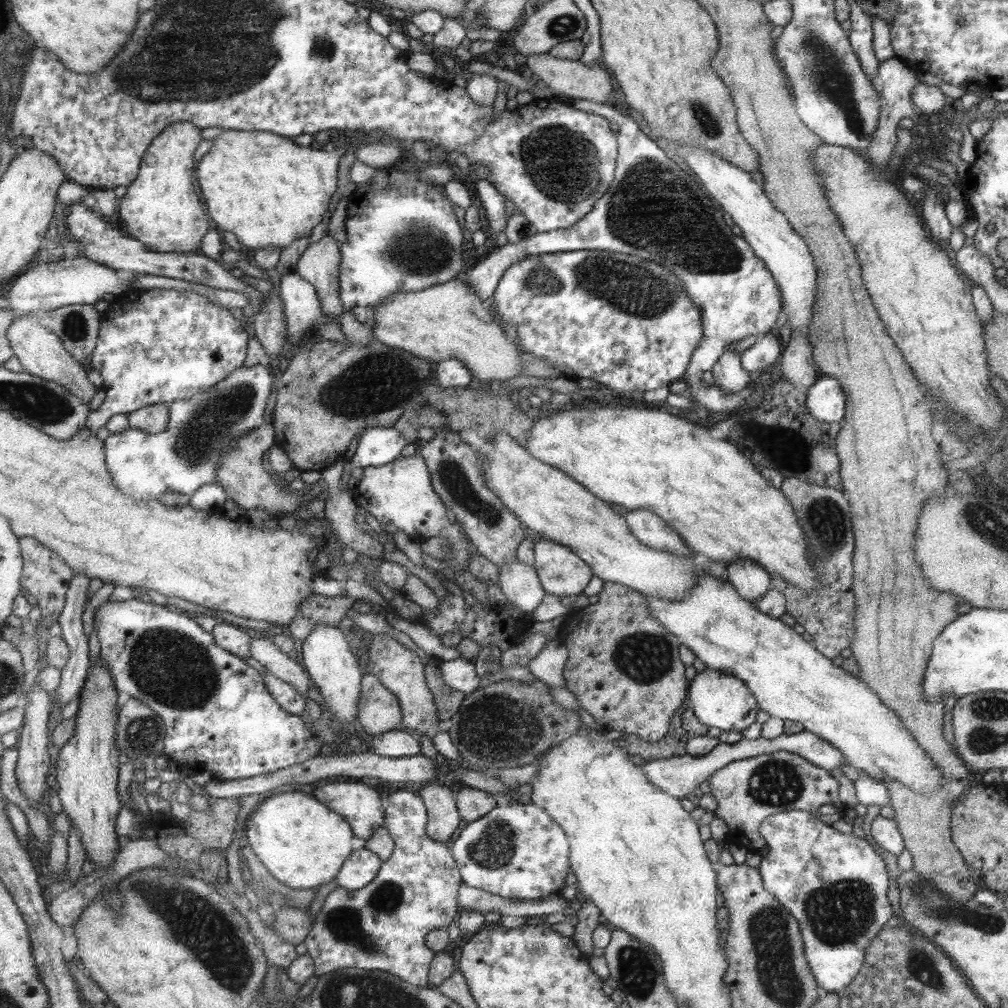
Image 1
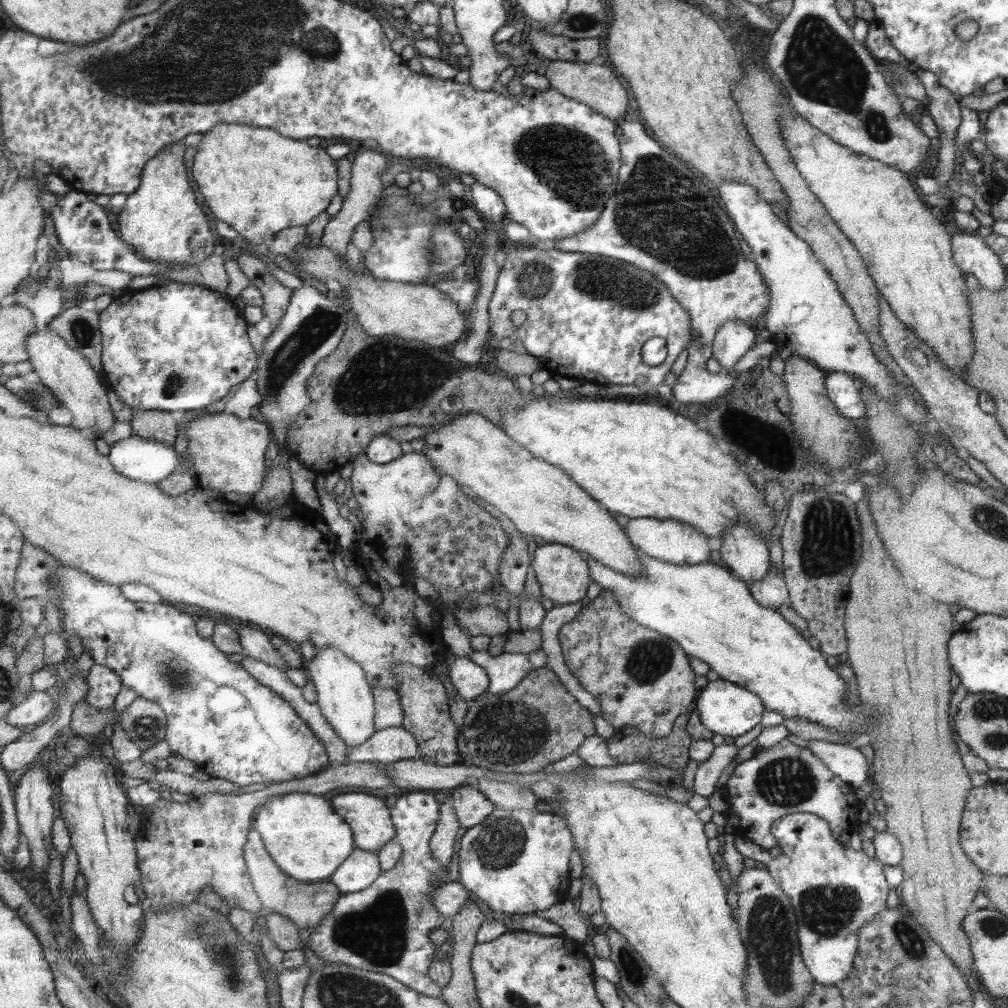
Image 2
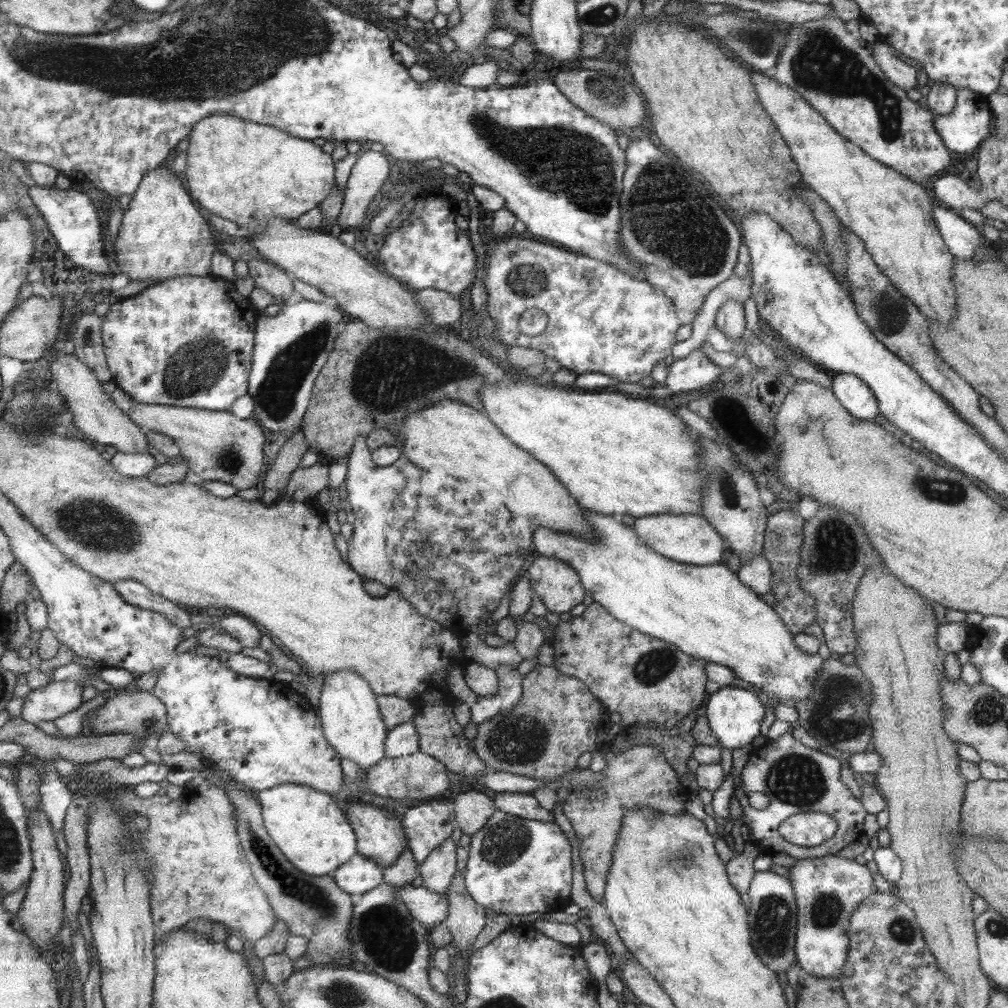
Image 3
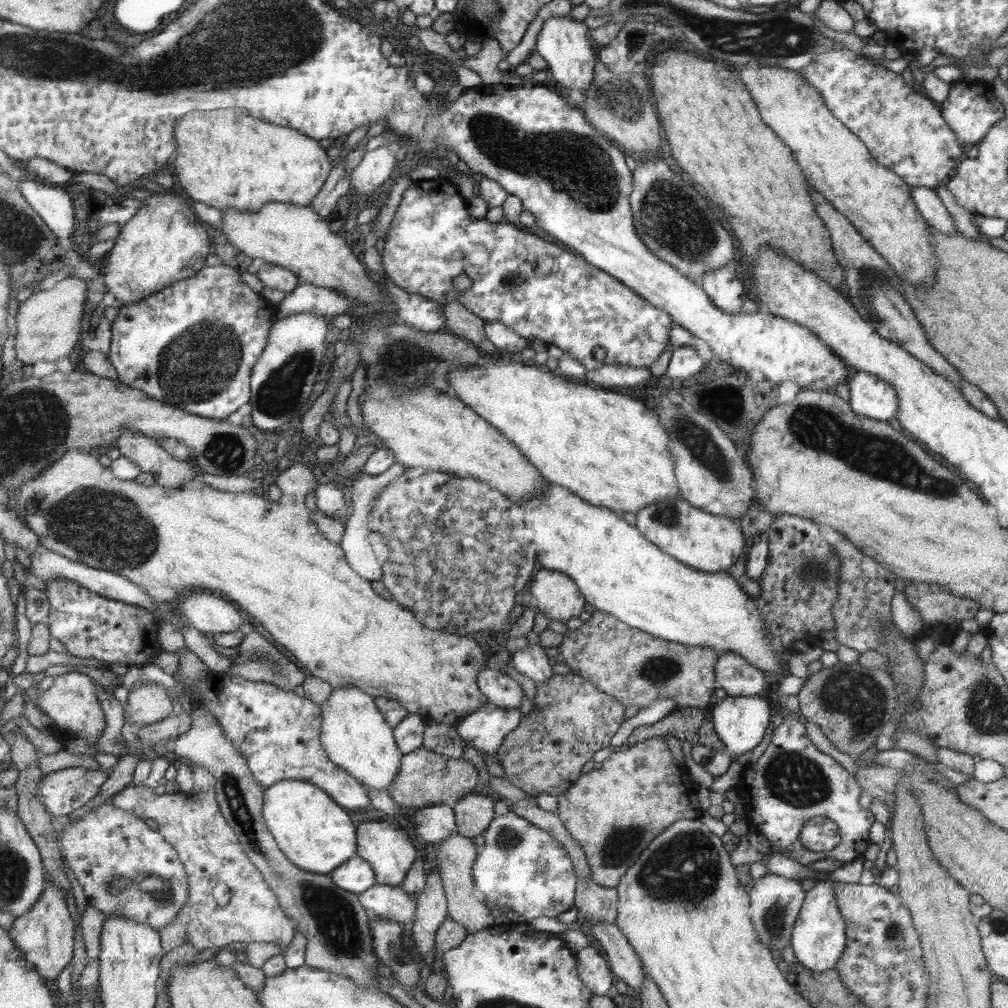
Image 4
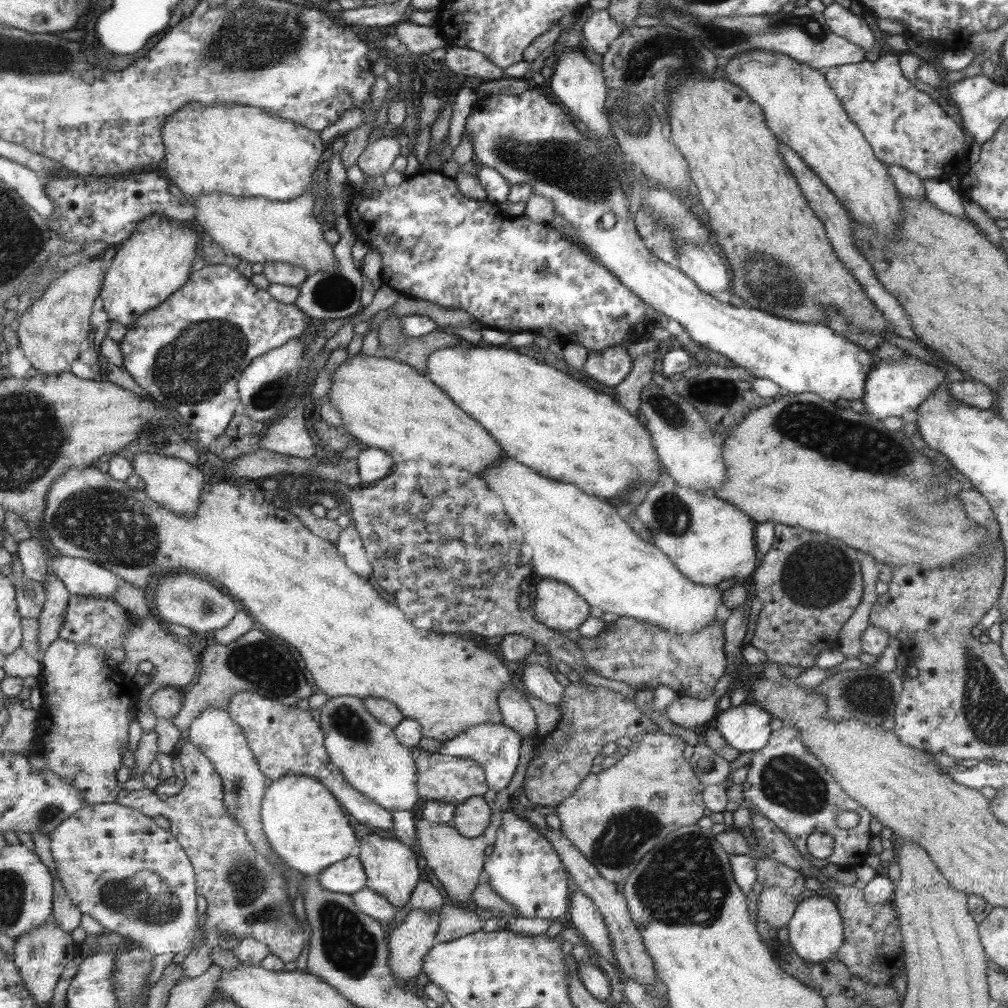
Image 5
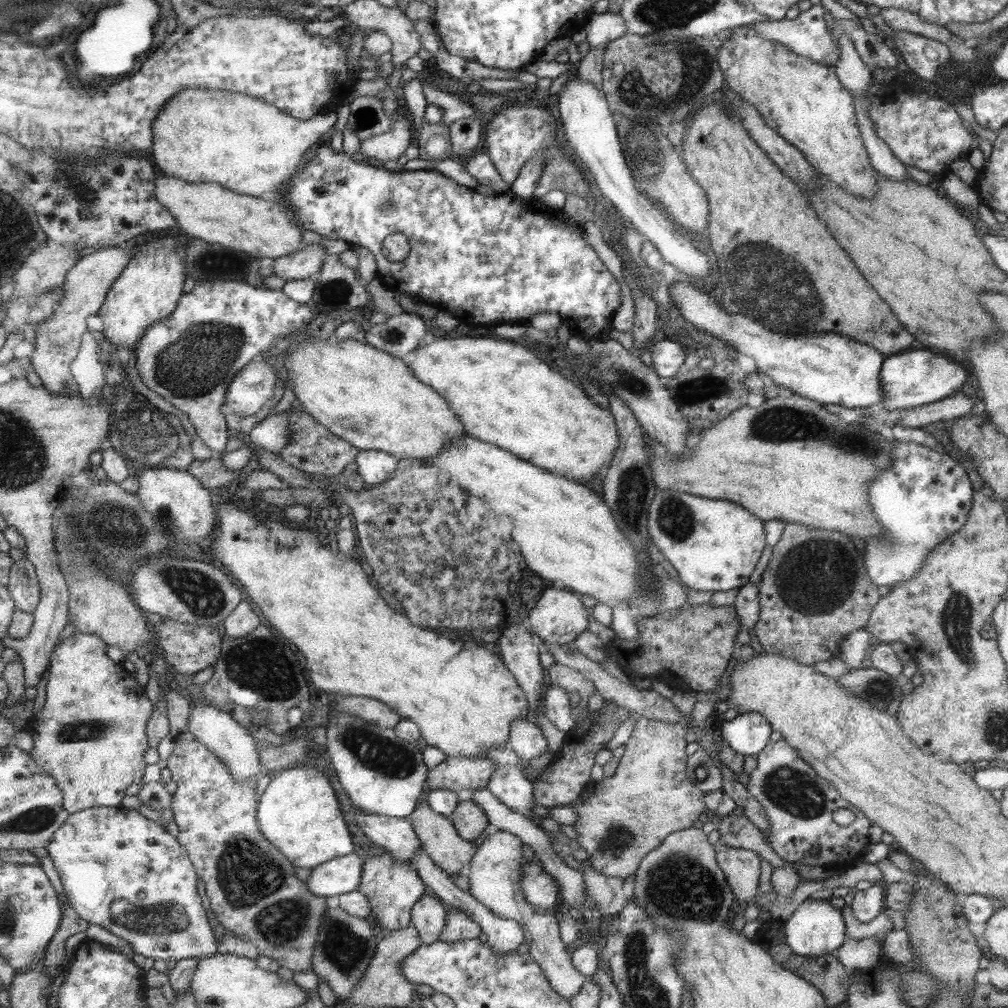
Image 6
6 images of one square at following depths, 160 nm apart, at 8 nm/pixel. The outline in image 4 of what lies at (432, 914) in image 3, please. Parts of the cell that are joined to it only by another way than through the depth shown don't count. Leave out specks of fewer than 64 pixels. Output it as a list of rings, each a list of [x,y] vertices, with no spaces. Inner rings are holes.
[[[375,883],[358,894],[358,901],[371,919],[381,917],[400,925],[409,925],[414,920],[416,902],[398,886]]]

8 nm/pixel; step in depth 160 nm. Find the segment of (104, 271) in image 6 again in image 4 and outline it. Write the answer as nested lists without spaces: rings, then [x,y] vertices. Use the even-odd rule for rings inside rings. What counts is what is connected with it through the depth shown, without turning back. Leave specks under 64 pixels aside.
[[[67,276],[60,280],[52,289],[39,291],[19,306],[16,322],[17,336],[14,350],[18,360],[23,364],[37,364],[39,361],[56,363],[60,358],[68,357],[75,344],[81,338],[81,316],[83,316],[83,304],[87,300],[87,284],[79,278]]]

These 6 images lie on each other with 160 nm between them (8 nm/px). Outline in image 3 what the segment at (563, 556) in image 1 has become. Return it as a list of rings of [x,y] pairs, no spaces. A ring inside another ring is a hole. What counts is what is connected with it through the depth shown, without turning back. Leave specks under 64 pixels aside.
[[[537,556],[525,574],[549,612],[567,613],[587,593],[574,568],[555,558]]]

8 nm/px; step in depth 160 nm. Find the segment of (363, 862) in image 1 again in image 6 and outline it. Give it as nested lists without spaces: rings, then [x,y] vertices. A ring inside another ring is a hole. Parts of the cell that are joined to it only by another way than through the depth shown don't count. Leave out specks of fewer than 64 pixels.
[[[346,854],[314,866],[307,886],[315,896],[331,896],[333,900],[340,894],[357,890],[360,883],[361,860],[356,854]]]

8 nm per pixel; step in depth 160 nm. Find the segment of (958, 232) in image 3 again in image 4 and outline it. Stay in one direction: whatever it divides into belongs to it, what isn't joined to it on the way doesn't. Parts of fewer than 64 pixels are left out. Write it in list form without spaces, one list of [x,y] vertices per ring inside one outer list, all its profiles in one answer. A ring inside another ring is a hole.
[[[911,186],[911,188],[914,203],[918,207],[919,214],[926,219],[928,226],[942,231],[942,234],[956,232],[953,217],[947,212],[934,189],[922,186]]]

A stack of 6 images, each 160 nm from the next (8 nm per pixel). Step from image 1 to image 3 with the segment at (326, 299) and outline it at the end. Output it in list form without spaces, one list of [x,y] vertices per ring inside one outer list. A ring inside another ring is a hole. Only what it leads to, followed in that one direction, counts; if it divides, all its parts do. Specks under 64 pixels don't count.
[[[366,146],[357,153],[346,181],[341,210],[334,222],[342,231],[352,230],[363,222],[369,202],[387,178],[389,164],[382,153],[372,152]]]

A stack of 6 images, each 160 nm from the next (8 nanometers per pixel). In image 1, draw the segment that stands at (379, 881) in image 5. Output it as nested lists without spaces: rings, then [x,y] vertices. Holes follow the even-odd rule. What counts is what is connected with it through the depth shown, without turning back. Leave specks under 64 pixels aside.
[[[337,780],[334,783],[314,788],[312,793],[319,802],[324,803],[335,814],[342,815],[357,838],[365,840],[375,829],[384,826],[384,810],[381,810],[381,804],[379,804],[381,800],[379,800],[377,792],[372,788],[367,788],[358,780]]]

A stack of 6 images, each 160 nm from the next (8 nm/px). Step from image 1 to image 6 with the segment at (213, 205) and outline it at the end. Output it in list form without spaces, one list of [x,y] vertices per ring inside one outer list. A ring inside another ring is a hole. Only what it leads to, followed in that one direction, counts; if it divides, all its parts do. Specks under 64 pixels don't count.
[[[187,89],[167,102],[167,106],[159,112],[159,118],[155,118],[153,146],[148,155],[161,173],[189,183],[215,183],[235,194],[267,200],[267,196],[275,196],[277,188],[287,182],[293,172],[298,171],[303,165],[305,152],[319,142],[325,130],[333,127],[335,119],[335,110],[318,114],[309,120],[297,119],[251,95]]]

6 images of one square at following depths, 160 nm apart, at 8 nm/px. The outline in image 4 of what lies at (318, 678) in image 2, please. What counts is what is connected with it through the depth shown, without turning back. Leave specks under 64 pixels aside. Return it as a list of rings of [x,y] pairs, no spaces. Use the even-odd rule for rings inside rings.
[[[356,686],[332,689],[327,699],[319,704],[322,711],[321,743],[330,761],[358,779],[363,786],[387,790],[390,782],[398,776],[403,754],[398,750],[392,728],[377,710],[374,699]]]

